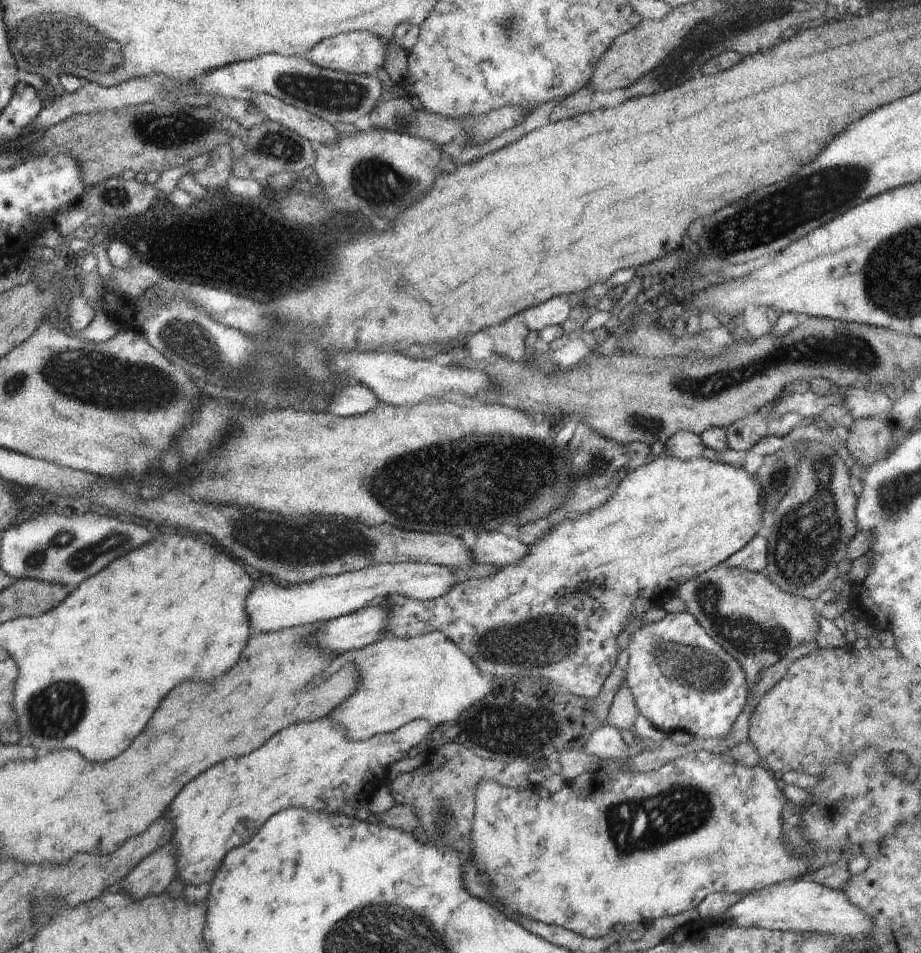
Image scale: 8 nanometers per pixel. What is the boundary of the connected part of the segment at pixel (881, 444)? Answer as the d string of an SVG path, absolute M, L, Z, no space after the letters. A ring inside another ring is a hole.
M877 418L856 419L849 433L846 448L862 470L886 460L897 439L891 424Z

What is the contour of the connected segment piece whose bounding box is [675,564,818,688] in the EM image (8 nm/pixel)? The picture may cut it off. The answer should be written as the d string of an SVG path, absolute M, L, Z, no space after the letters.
M716 565L676 588L675 595L684 600L687 612L740 663L749 688L761 670L800 644L815 642L818 636L814 601L784 594L763 573Z

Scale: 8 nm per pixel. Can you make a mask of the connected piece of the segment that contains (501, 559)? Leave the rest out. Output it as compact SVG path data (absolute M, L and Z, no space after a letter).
M498 531L465 532L461 539L473 555L474 563L479 565L513 565L521 561L528 550L528 546L518 539Z

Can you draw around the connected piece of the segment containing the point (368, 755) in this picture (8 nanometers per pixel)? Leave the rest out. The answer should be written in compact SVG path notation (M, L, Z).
M326 716L316 721L292 724L277 732L266 746L254 750L254 754L234 757L218 764L192 780L170 804L167 818L173 824L171 842L176 845L176 879L182 880L184 888L188 885L200 886L212 880L212 872L217 870L220 860L230 848L242 846L262 828L266 818L290 806L300 806L308 810L322 810L330 814L346 814L356 817L357 809L367 808L375 791L388 785L391 764L404 760L413 747L432 734L430 722L418 718L402 728L390 733L382 733L366 741L350 740L344 726L334 718Z

